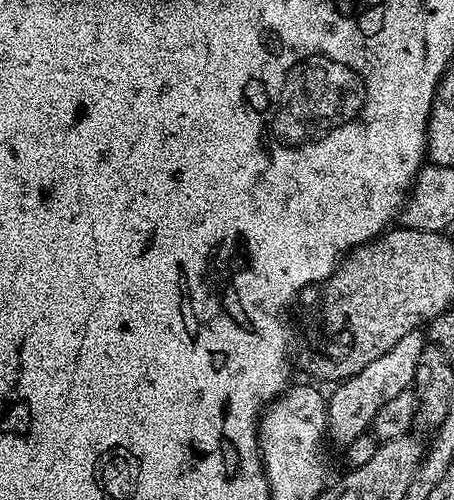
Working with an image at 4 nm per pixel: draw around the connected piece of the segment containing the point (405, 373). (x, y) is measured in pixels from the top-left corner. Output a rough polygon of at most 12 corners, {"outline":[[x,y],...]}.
{"outline":[[411,331],[326,399],[327,438],[347,445],[409,390],[426,339]]}

